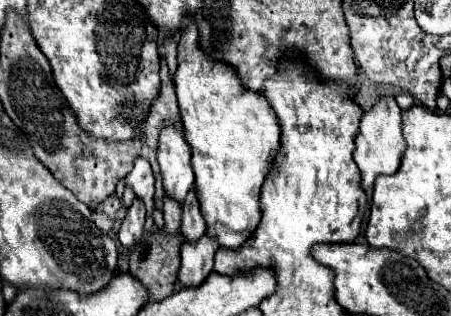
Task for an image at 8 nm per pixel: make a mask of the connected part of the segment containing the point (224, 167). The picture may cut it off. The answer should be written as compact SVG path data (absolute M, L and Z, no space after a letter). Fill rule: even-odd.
M193 19L181 21L179 43L177 43L177 71L173 83L179 101L185 139L193 151L191 165L195 171L197 197L201 203L203 217L207 221L207 235L215 237L219 245L225 249L239 249L245 243L245 239L251 237L251 233L261 221L261 209L259 209L261 185L279 151L281 127L277 123L277 115L269 107L265 95L257 95L255 91L241 87L241 79L237 79L237 71L233 71L233 67L229 67L227 63L217 63L217 59L209 59L201 51L199 31Z

